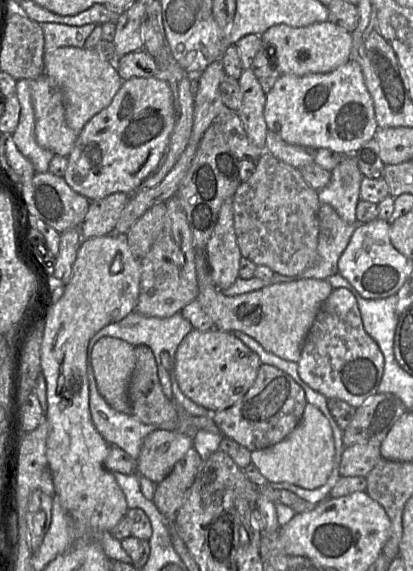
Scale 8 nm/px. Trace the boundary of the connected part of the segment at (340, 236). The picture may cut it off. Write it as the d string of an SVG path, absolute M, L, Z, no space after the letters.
M320 204L318 211L318 262L296 276L283 276L274 272L273 276L279 283L286 283L300 279L324 279L338 273L338 261L346 249L359 221L348 224L343 221L336 211L327 204Z

